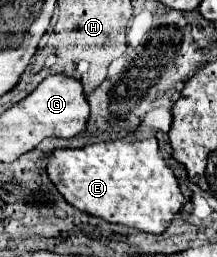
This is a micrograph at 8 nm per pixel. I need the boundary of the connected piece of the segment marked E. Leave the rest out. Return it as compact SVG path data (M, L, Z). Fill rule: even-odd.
M117 139L83 149L59 149L51 155L47 173L57 191L75 209L151 235L161 235L185 205L177 179L159 153L157 139L133 143Z

